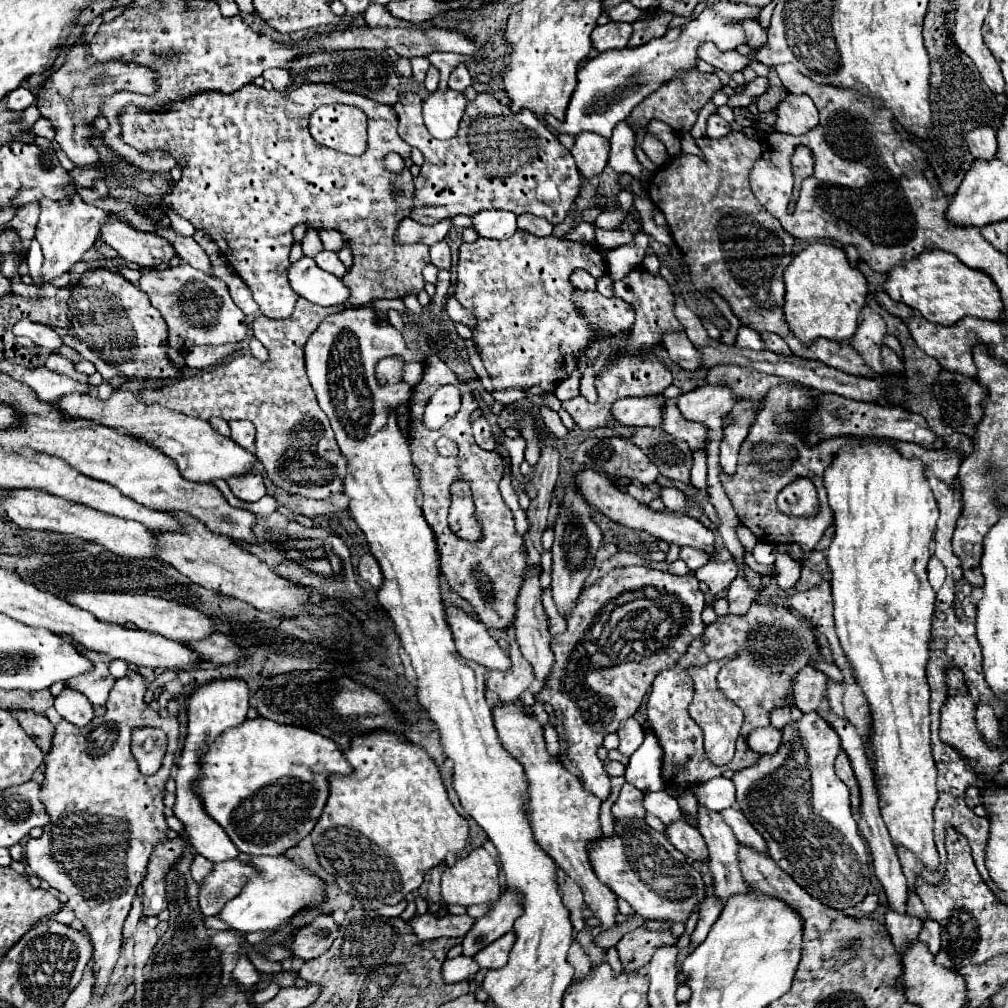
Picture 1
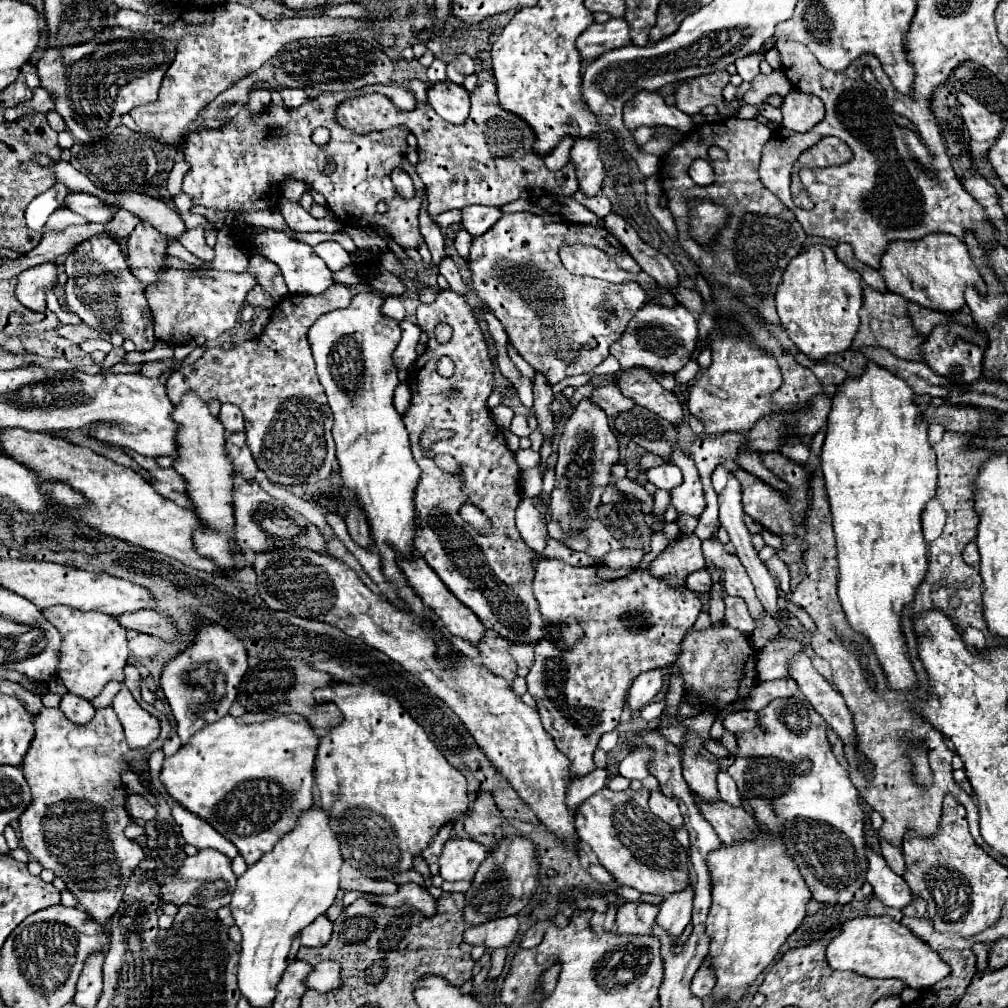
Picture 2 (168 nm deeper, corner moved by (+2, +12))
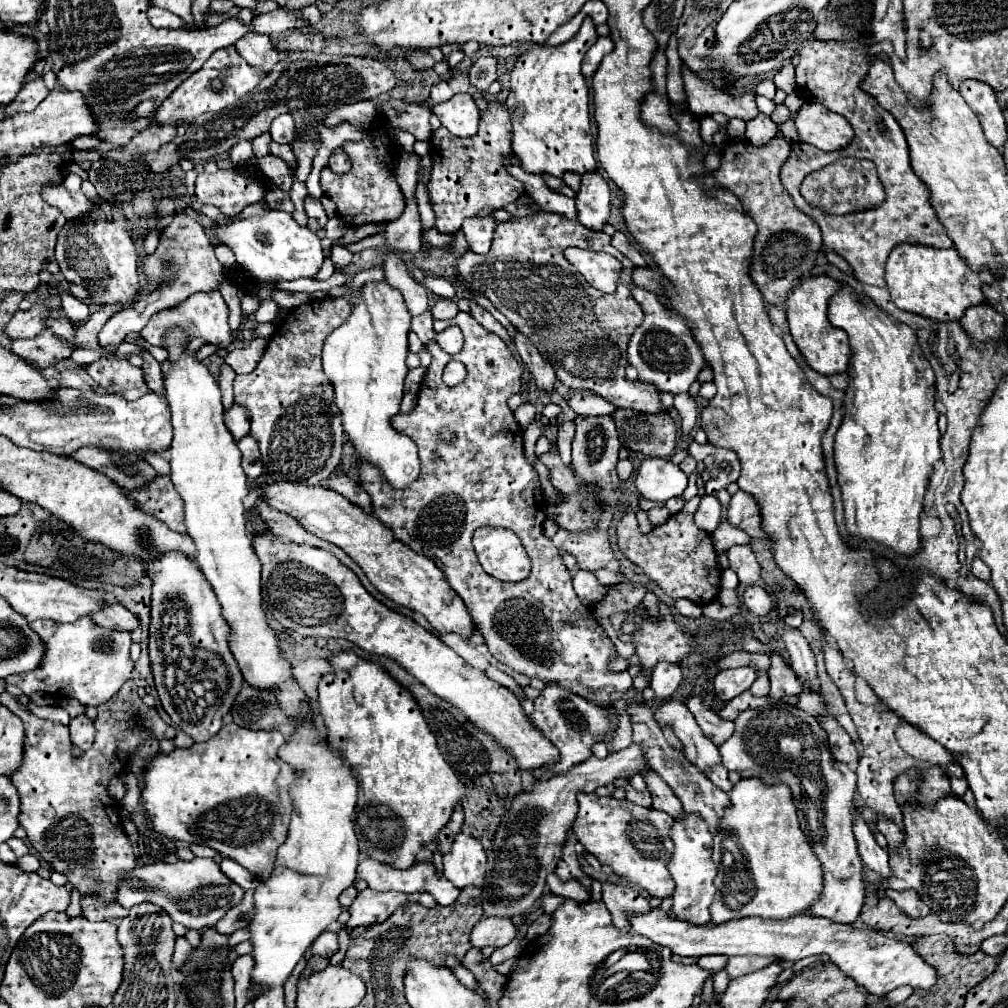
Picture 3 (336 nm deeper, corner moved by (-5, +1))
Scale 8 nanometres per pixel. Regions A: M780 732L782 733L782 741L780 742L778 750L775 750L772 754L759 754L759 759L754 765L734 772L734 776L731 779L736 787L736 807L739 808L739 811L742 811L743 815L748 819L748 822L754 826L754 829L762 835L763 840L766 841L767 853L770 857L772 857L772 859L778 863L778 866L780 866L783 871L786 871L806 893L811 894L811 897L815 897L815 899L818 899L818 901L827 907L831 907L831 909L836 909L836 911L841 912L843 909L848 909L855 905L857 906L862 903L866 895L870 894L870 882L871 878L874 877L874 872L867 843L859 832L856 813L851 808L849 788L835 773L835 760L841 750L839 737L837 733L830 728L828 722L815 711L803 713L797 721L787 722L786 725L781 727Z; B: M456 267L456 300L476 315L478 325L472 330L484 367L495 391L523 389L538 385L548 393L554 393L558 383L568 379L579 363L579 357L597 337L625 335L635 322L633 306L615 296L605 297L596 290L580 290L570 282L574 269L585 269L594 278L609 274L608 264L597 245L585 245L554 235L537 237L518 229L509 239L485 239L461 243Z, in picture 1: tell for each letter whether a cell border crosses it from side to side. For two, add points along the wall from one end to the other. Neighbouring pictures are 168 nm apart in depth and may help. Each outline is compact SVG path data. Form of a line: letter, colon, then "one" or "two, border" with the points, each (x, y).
A: one
B: one

